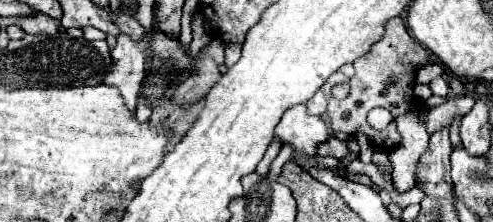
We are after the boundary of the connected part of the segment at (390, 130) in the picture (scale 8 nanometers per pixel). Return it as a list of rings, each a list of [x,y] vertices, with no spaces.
[[[393,18],[391,22],[387,22],[383,38],[377,44],[373,44],[373,48],[363,58],[353,62],[355,76],[349,80],[351,92],[345,100],[339,102],[331,96],[329,82],[325,86],[321,86],[321,90],[323,88],[327,90],[327,104],[329,104],[327,106],[327,122],[333,128],[333,132],[345,132],[349,136],[361,132],[369,138],[373,148],[393,150],[401,142],[401,134],[397,132],[395,120],[385,130],[377,132],[367,124],[367,110],[371,110],[375,106],[381,106],[381,108],[387,108],[393,114],[393,118],[397,118],[401,114],[407,114],[411,110],[417,110],[421,104],[413,96],[415,72],[417,72],[419,66],[423,66],[427,62],[431,62],[431,54],[419,42],[415,42],[409,36],[403,18]]]

